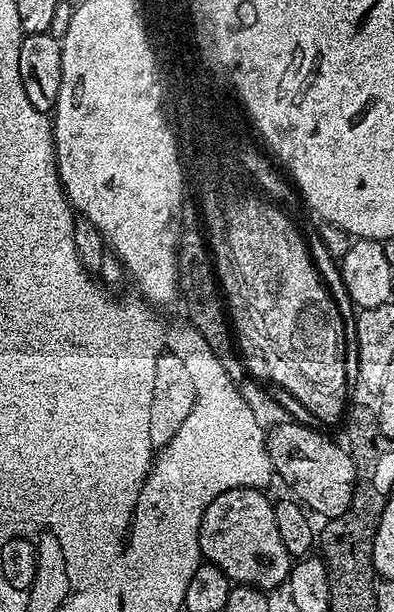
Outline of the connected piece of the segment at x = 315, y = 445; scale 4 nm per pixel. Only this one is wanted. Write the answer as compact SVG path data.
M288 422L279 424L275 432L268 431L265 439L267 442L267 454L271 459L272 469L283 475L283 480L291 484L296 497L312 513L323 516L324 521L335 520L353 502L353 494L357 477L355 477L355 460L352 453L346 447L342 448L335 440L330 440L323 431L306 423Z

